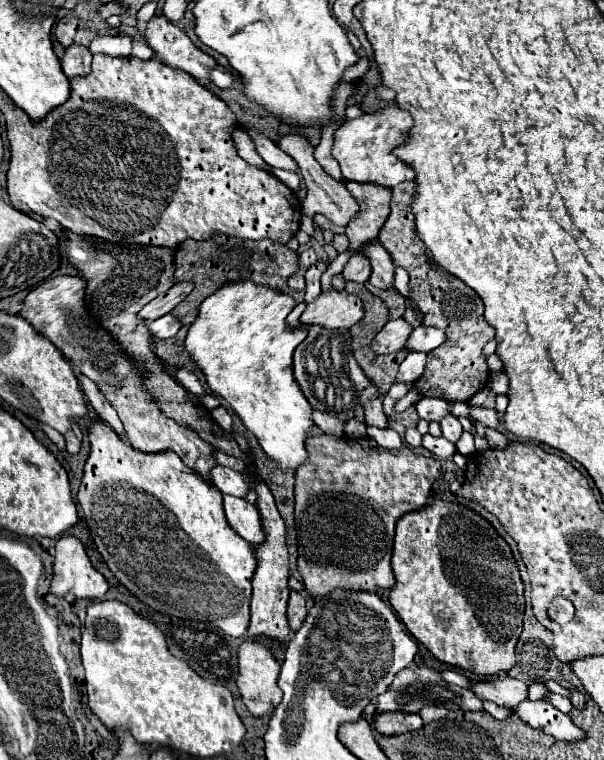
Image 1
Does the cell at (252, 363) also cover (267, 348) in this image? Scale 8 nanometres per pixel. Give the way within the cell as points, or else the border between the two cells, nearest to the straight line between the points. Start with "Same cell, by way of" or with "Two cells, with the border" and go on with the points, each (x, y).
Same cell, by way of (258, 353)

